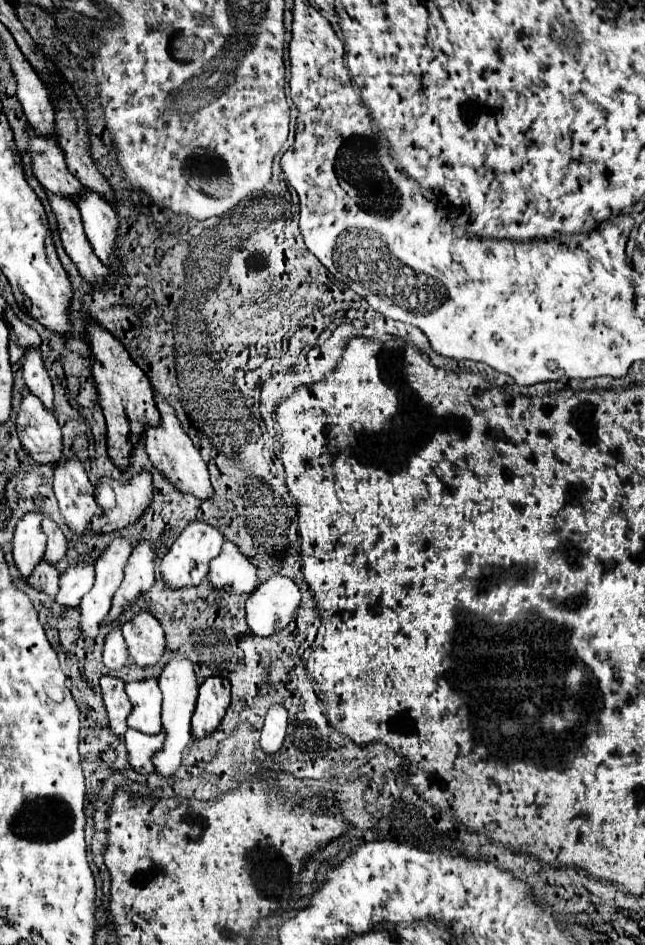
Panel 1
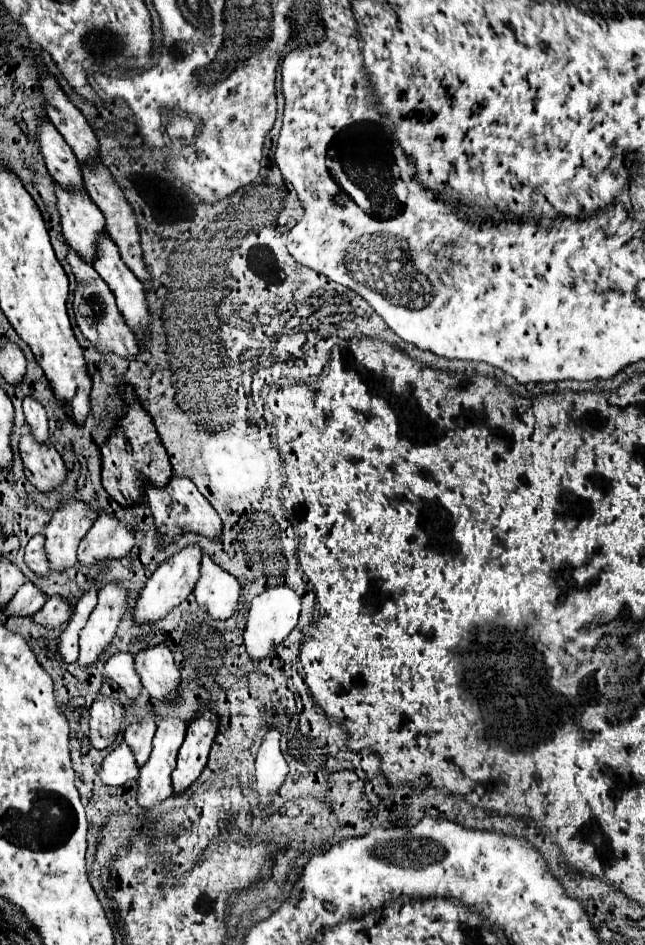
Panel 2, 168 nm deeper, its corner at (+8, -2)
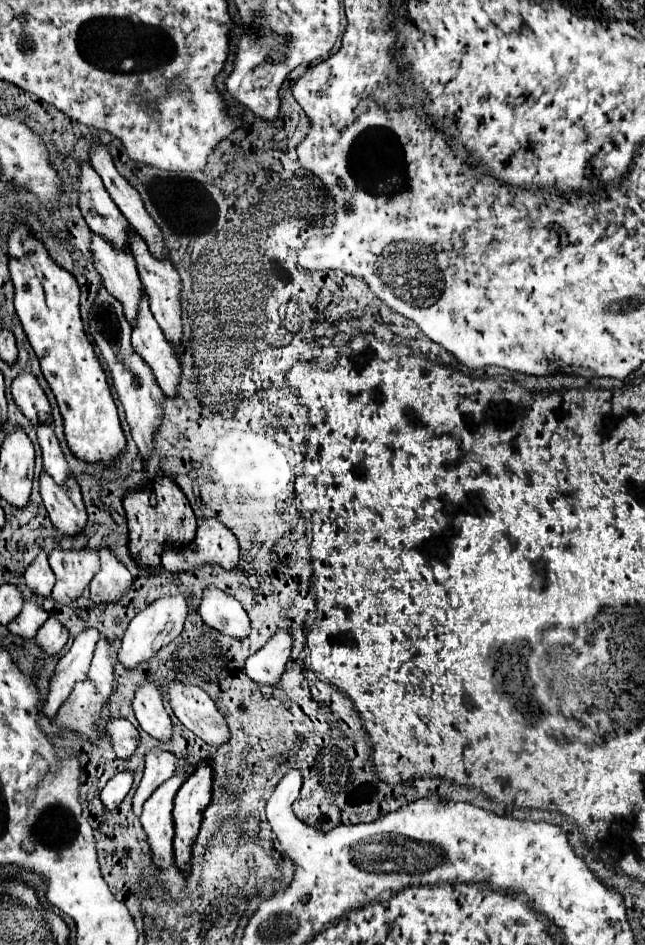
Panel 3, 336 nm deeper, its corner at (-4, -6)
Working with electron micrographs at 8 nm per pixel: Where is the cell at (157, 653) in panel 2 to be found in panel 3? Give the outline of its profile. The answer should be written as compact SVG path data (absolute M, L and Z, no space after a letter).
M170 682L168 694L176 718L204 742L220 746L230 740L224 716L202 688L184 682Z

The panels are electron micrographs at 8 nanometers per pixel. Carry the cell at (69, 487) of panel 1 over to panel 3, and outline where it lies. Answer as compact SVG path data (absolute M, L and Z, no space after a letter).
M52 550L48 560L52 572L56 574L56 586L50 598L62 604L70 604L82 596L98 572L96 550Z

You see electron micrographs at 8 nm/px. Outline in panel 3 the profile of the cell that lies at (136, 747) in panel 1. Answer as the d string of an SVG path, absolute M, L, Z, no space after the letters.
M118 772L116 776L112 776L108 780L108 784L102 788L100 792L100 802L106 810L114 810L120 806L120 802L124 800L124 796L130 792L132 788L132 772Z

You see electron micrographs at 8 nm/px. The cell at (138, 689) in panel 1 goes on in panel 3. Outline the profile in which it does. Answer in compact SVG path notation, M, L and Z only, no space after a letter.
M154 748L146 754L146 768L144 768L144 776L142 782L134 794L132 800L132 810L136 816L142 814L142 806L144 802L150 798L150 794L166 780L170 780L174 776L176 770L176 756L170 752L164 752L160 748Z

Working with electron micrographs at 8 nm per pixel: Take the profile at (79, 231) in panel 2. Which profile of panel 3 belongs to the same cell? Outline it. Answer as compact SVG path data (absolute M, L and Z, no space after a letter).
M98 234L92 236L92 256L94 256L94 264L96 270L100 272L102 280L104 280L104 288L122 304L124 316L130 322L130 326L134 326L134 318L138 316L138 298L142 298L142 284L136 272L136 262L134 256L128 250L114 250L110 242L106 242L104 238L100 238Z

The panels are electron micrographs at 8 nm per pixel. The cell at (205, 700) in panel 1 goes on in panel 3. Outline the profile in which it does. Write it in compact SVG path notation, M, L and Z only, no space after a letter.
M202 762L180 786L174 798L174 862L184 878L190 874L190 850L198 836L202 814L212 796L212 768Z

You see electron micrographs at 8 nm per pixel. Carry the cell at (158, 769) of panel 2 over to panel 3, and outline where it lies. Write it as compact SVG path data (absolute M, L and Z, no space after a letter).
M178 768L174 778L164 782L144 804L144 812L140 816L142 828L150 842L152 862L166 870L174 864L172 856L172 838L174 838L174 822L172 822L172 808L174 808L174 796L178 788L184 782L184 774Z

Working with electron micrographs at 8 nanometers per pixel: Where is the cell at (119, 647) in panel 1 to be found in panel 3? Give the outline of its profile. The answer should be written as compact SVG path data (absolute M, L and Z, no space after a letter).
M144 682L134 696L132 702L136 720L140 722L142 730L148 732L152 738L160 742L170 742L172 738L172 720L162 704L162 696L154 682Z

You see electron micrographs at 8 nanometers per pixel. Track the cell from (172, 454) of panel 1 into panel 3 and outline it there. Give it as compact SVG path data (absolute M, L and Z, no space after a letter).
M198 520L198 532L192 544L184 550L166 548L162 554L162 566L168 572L188 572L204 564L216 564L224 570L234 570L238 566L238 540L236 536L218 520Z

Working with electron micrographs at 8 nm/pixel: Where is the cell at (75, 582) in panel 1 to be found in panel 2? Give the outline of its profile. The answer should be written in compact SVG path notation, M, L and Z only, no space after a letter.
M48 598L48 602L44 604L42 610L38 610L32 618L36 622L40 622L42 626L48 628L56 628L56 626L64 626L72 616L72 606L70 602L66 602L66 598Z

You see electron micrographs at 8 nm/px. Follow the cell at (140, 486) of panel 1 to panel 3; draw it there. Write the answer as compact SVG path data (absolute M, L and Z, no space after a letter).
M104 548L100 550L100 572L90 582L90 600L94 604L116 604L130 588L132 576L116 556Z

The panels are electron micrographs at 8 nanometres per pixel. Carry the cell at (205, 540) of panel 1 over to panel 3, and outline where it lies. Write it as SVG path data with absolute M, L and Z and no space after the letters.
M174 594L174 596L166 596L162 600L152 602L146 610L142 610L138 616L134 616L134 620L130 622L128 630L122 636L122 646L118 650L118 662L126 668L126 670L134 670L140 662L150 660L162 646L166 646L168 642L172 642L174 638L178 638L182 634L182 626L188 614L188 594Z

